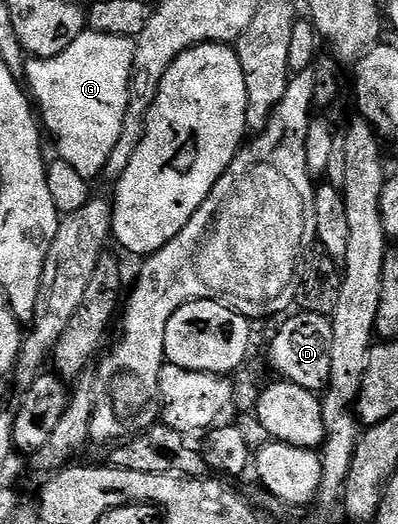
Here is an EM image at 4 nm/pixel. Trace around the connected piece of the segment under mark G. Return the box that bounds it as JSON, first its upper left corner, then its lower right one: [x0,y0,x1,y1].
[24,31,134,179]

